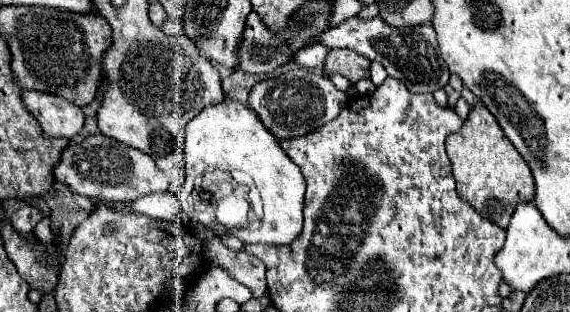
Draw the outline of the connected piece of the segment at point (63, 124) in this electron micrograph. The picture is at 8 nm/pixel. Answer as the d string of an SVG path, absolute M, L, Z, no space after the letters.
M22 91L20 97L44 135L70 139L82 131L84 113L68 99L40 91Z

